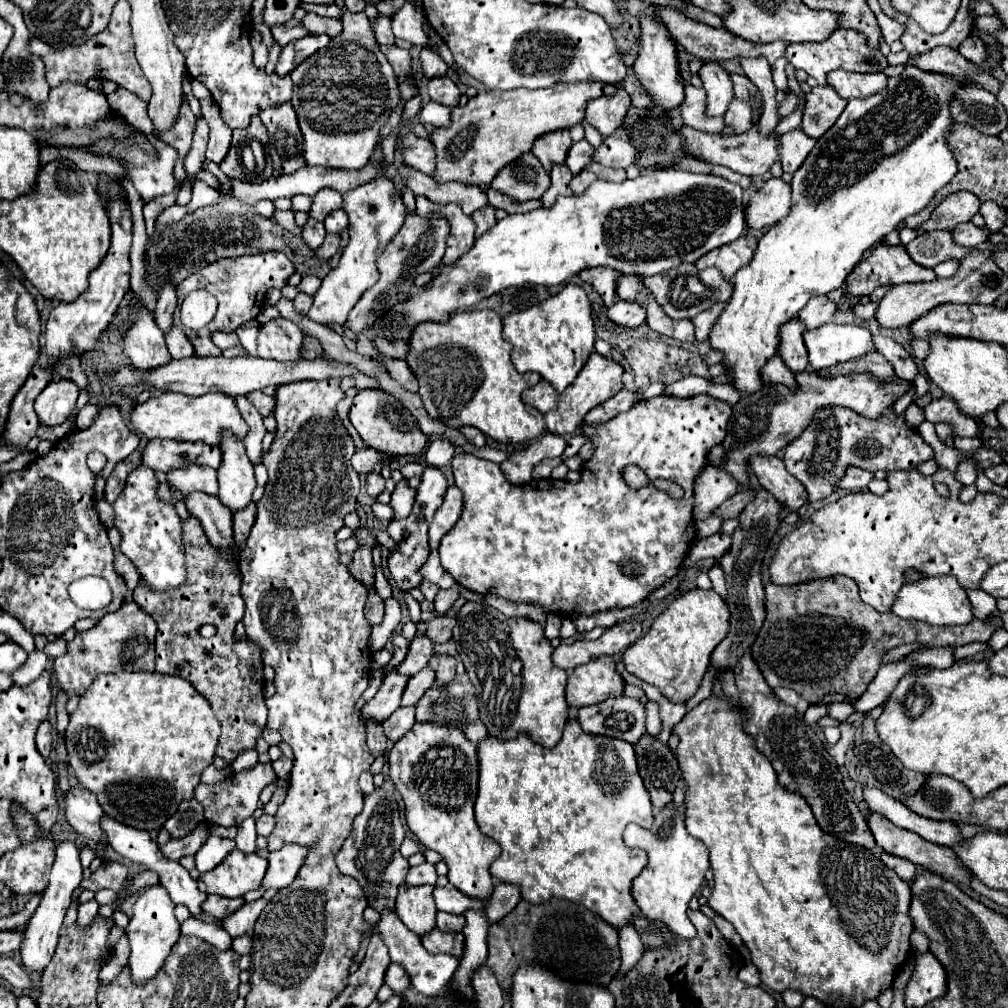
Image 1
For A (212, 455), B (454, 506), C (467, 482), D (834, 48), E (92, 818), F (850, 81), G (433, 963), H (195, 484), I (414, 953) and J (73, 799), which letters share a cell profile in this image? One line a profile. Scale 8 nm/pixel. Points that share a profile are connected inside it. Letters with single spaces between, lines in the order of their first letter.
A
B
C
D
E J
F
G I
H

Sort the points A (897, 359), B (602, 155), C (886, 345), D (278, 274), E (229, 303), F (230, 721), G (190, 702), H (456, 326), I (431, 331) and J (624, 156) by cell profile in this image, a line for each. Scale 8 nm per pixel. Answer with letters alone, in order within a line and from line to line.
A C
B J
D E
F
G
H I

